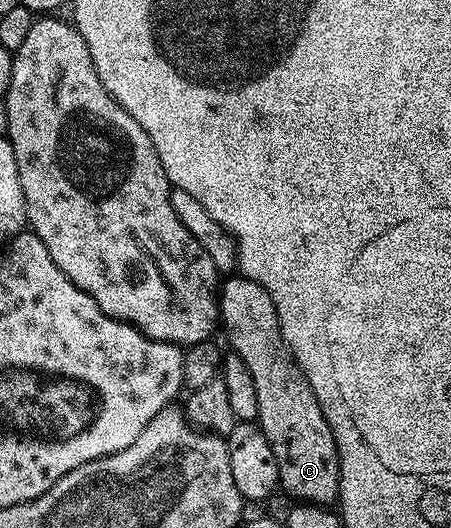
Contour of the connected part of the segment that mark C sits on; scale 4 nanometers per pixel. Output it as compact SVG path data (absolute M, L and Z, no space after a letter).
M235 274L222 281L219 314L222 331L227 331L231 343L230 351L240 356L245 366L249 366L249 374L253 374L259 411L257 423L265 438L269 438L269 446L273 446L281 492L307 506L334 505L339 499L337 442L305 374L284 345L273 298L248 276Z

